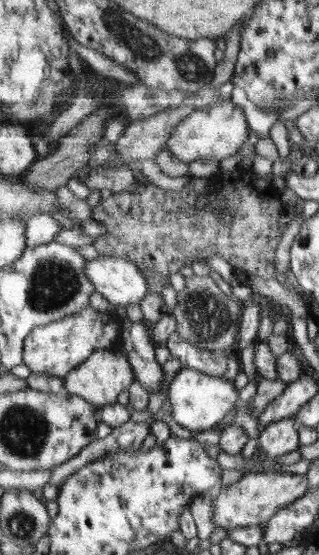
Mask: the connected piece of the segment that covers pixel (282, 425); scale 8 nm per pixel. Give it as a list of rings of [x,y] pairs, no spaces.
[[[290,417],[270,423],[260,431],[258,445],[262,456],[267,459],[284,457],[290,451],[299,449],[301,446],[295,418]]]

